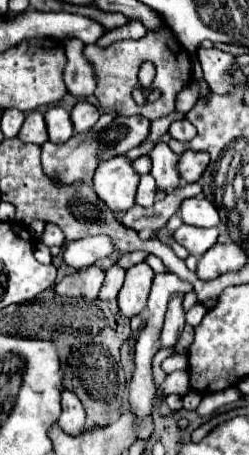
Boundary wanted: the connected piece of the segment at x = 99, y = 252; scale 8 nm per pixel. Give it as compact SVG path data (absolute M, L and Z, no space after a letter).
M91 236L91 238L81 238L75 242L69 242L63 258L71 268L81 270L81 268L95 264L99 258L105 258L113 252L115 252L115 246L111 246L109 238Z

